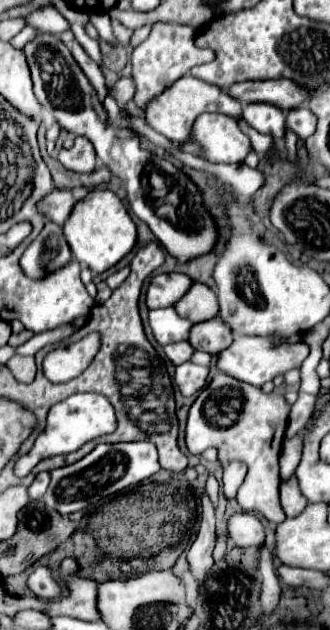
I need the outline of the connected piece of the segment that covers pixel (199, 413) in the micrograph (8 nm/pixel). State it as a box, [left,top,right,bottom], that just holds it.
[186,372,290,524]

